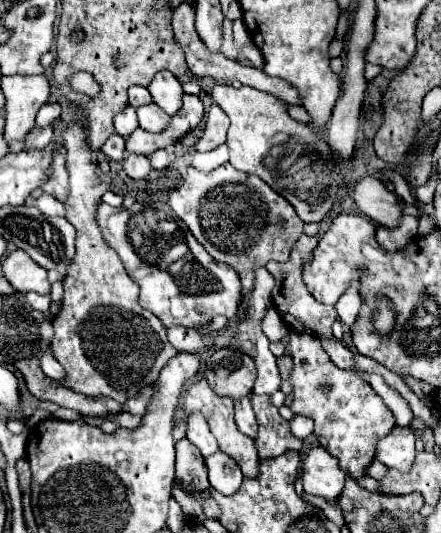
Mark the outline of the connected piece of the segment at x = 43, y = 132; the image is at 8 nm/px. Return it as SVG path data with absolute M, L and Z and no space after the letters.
M53 125L33 127L29 131L29 135L25 135L23 145L25 145L25 149L45 149L53 141L53 137L55 137L55 127Z

